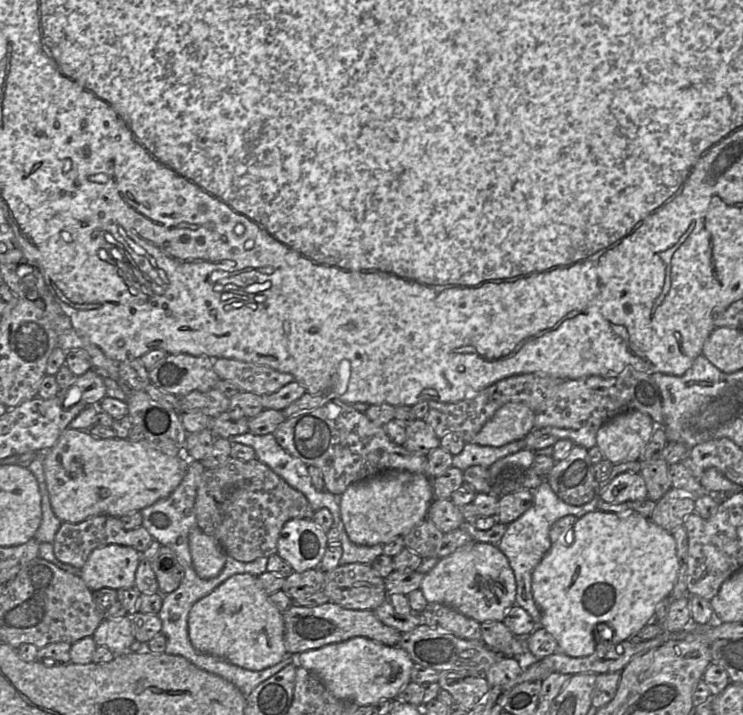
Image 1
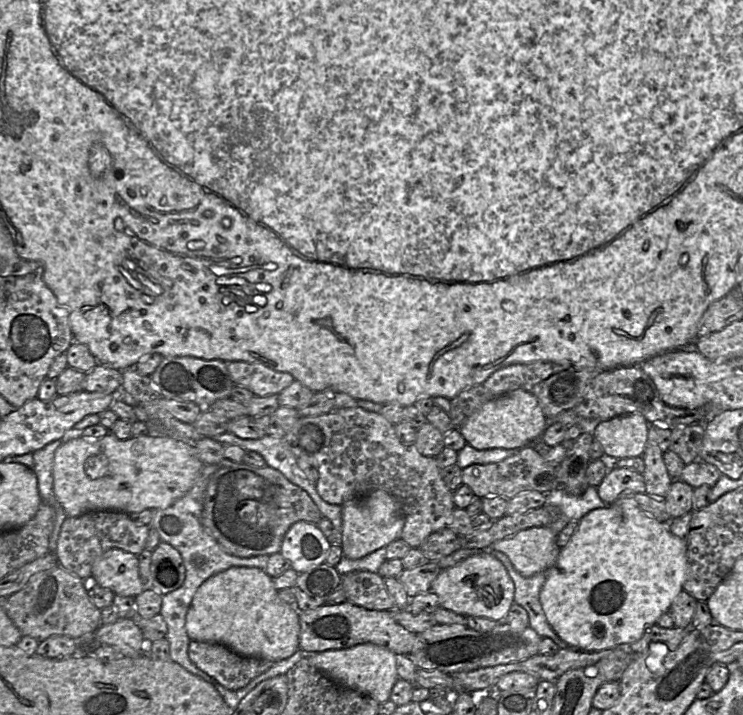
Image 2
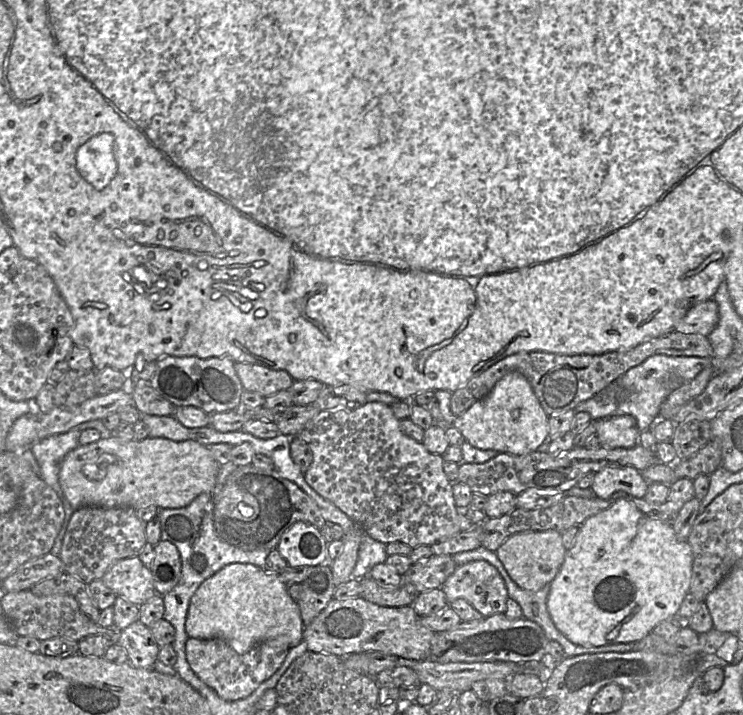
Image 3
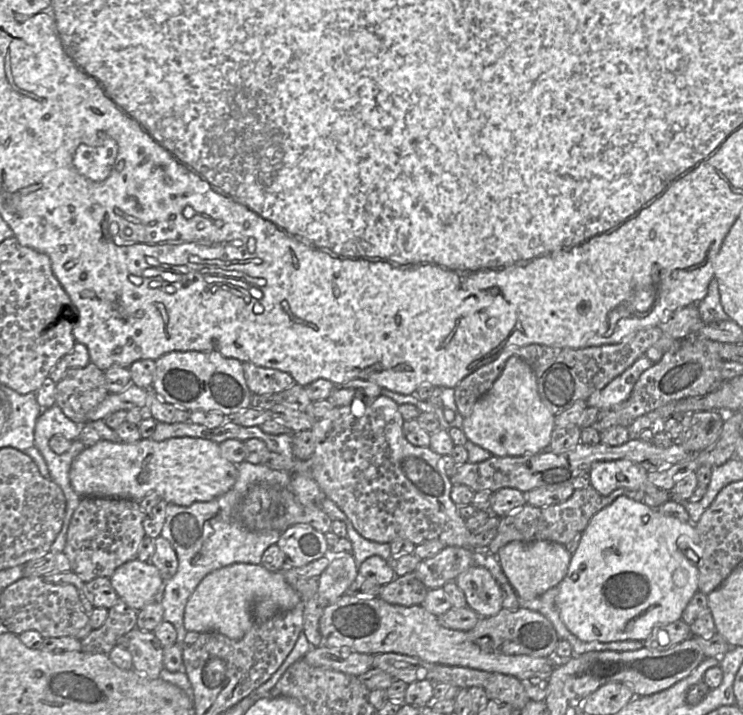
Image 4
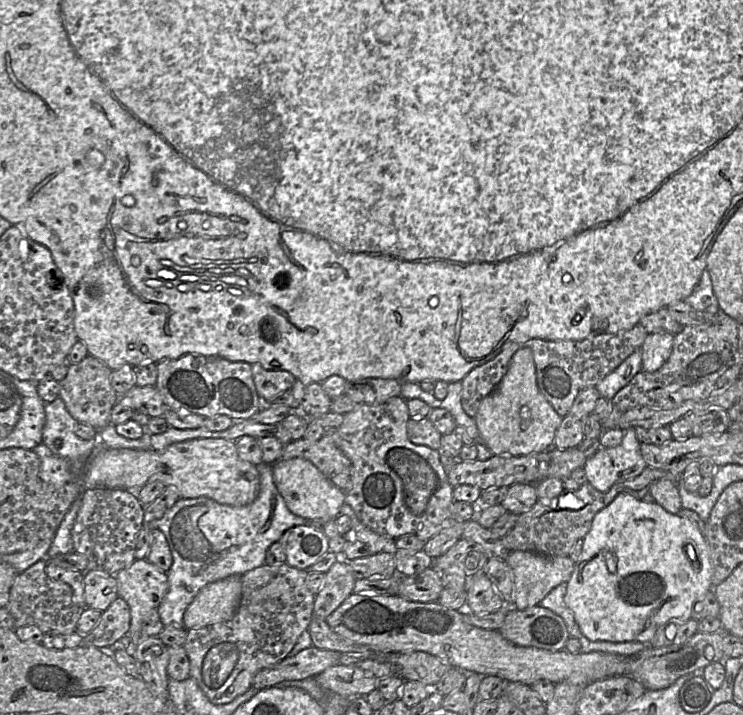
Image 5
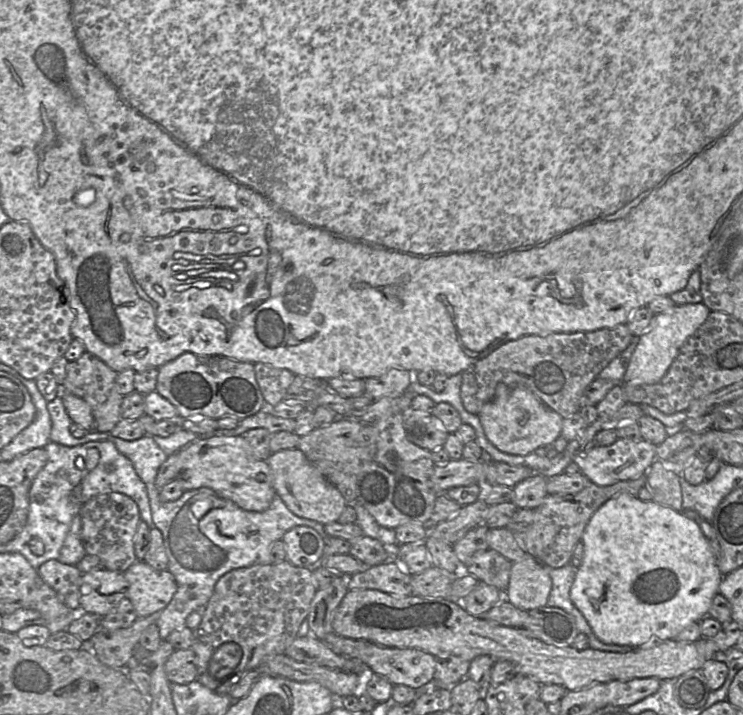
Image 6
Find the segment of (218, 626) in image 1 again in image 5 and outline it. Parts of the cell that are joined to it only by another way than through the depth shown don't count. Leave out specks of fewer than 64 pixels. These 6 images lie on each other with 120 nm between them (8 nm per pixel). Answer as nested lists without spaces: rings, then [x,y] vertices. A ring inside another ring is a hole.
[[[232,575],[204,586],[184,613],[187,630],[231,620],[242,596],[241,575]]]

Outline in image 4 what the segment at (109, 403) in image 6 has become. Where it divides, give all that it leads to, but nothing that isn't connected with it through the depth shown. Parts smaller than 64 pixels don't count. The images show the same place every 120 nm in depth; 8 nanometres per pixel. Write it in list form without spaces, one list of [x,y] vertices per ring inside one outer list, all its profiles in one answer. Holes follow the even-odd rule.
[[[90,362],[83,368],[69,368],[65,377],[56,384],[56,405],[73,422],[85,425],[89,412],[95,409],[109,394],[104,371]]]

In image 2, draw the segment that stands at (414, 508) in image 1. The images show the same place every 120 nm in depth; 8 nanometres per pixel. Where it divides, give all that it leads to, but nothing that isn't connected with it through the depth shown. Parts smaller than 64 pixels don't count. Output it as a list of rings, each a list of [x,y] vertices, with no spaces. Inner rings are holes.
[[[378,489],[350,501],[342,506],[343,555],[348,559],[360,559],[389,543],[400,539],[404,516],[398,501],[388,492]]]

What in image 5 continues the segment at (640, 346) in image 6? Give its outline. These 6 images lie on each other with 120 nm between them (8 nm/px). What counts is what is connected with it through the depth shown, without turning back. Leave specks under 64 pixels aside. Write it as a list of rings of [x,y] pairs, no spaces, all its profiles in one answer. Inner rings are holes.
[[[666,332],[651,333],[642,347],[642,371],[655,372],[662,367],[671,355],[675,335]]]

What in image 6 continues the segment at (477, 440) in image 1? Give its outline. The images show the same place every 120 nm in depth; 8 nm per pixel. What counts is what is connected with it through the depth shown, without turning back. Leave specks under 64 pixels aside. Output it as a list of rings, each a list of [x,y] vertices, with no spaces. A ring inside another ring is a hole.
[[[506,386],[499,388],[478,416],[487,439],[500,451],[513,455],[528,455],[541,447],[552,447],[561,435],[564,420],[530,390]]]

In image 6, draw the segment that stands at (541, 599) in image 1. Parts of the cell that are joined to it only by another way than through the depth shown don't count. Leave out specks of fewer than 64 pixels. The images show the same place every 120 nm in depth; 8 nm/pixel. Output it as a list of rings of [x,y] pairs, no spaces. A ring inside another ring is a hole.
[[[627,493],[614,495],[598,508],[585,527],[580,542],[584,545],[584,554],[570,590],[570,599],[585,617],[595,636],[605,644],[640,647],[648,642],[675,639],[684,628],[708,616],[713,597],[719,593],[719,585],[724,577],[707,539],[694,519],[686,516],[682,511],[674,510],[654,500],[642,501],[637,496]]]

